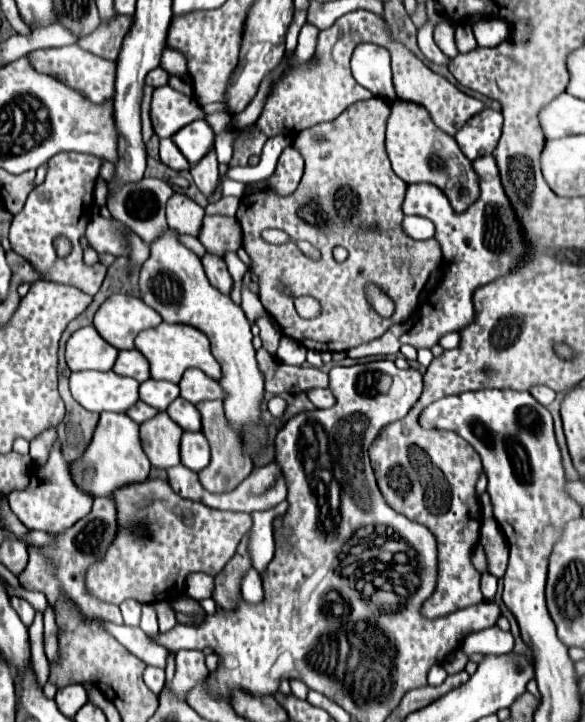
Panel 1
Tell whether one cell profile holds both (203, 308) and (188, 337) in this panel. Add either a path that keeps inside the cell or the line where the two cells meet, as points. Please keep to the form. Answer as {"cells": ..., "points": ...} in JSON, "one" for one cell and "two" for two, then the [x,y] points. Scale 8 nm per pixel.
{"cells":"two","points":[[163,321],[187,324],[206,334],[211,342],[212,354],[221,364],[223,376],[220,381]]}

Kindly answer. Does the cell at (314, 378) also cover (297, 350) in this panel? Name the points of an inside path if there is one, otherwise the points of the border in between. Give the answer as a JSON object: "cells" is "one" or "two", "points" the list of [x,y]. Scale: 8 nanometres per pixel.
{"cells":"two","points":[[274,356],[277,357],[277,359],[280,360],[280,362],[292,366],[301,367],[305,365]]}

